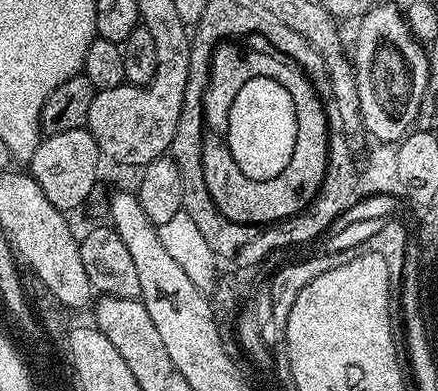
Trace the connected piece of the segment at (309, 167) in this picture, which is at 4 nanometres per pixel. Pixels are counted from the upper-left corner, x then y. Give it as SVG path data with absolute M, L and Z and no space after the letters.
M292 65L290 69L287 69L287 73L291 73L291 91L289 95L293 99L293 107L297 115L297 139L299 140L299 144L295 146L293 159L289 159L289 167L285 167L285 171L281 171L281 175L275 177L279 180L279 197L281 199L285 197L285 209L279 209L279 213L251 213L251 215L229 215L229 213L225 215L225 211L221 211L225 219L240 227L251 227L255 225L259 225L258 227L268 227L274 225L276 222L289 220L298 213L304 212L314 197L318 195L322 181L325 179L327 156L329 155L329 135L331 134L331 128L327 122L328 106L313 87L311 80L303 74L303 70L298 65Z

